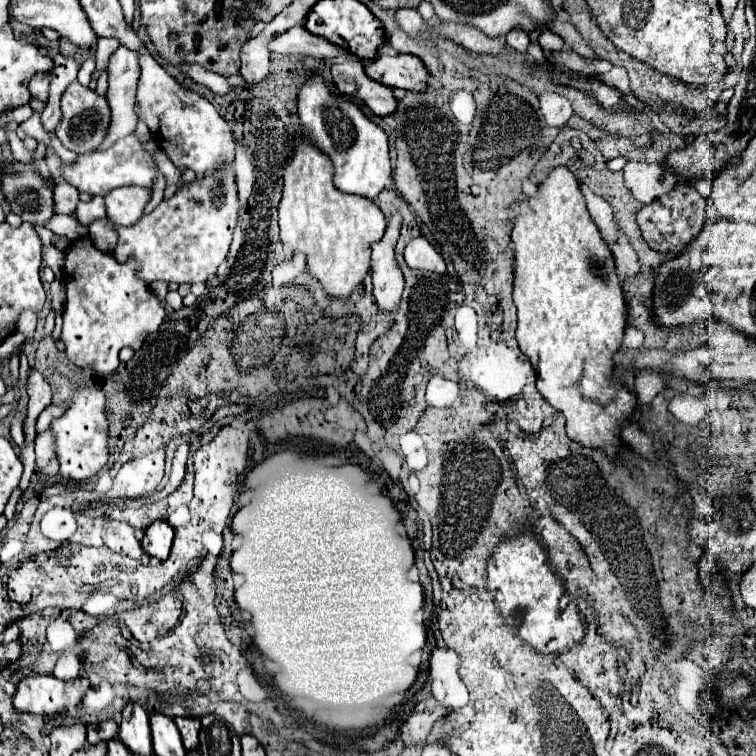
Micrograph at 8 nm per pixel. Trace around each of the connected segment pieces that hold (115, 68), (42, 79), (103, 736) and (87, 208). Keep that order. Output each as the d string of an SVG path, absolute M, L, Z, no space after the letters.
M118 47L108 63L106 101L110 105L110 127L98 149L108 149L118 139L134 133L138 123L138 115L134 111L138 75L138 55L134 55L134 51L126 47Z
M52 71L36 73L36 75L30 79L30 83L28 83L30 97L46 103L46 101L48 101L48 85L50 85L50 79L52 79Z
M114 719L102 721L98 725L86 725L88 729L88 741L98 743L98 741L110 741L118 735L118 723Z
M93 196L89 202L80 201L76 213L78 213L78 221L86 226L97 220L106 218L104 197Z

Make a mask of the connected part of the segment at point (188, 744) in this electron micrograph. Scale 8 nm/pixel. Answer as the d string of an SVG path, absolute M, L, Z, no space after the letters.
M176 717L174 719L180 733L182 733L182 741L184 741L184 747L190 751L190 749L196 749L198 747L198 731L200 731L200 719L196 717Z

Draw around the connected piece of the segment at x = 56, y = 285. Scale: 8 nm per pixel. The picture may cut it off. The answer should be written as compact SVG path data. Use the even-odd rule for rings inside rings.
M56 271L56 279L52 281L49 291L52 295L52 309L56 313L62 313L62 307L64 307L64 301L66 301L66 285L64 285L60 271Z

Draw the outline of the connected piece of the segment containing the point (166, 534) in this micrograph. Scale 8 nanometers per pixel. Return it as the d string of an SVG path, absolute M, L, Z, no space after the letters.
M158 519L146 529L144 539L142 539L142 547L148 555L164 561L170 553L172 539L174 539L174 529L166 521Z

